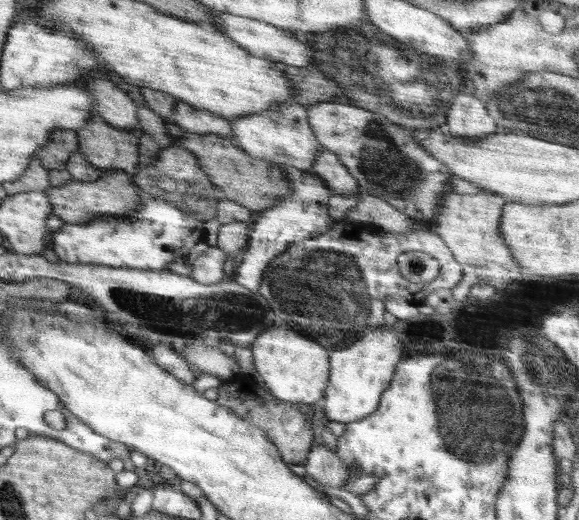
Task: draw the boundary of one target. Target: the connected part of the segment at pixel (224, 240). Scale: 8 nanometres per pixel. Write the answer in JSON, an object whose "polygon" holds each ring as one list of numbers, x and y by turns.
{"polygon":[[234,221,222,224,219,228,217,246,228,255,228,260,223,265,226,278,231,278,235,273,234,268,249,242,250,227,248,222]]}

